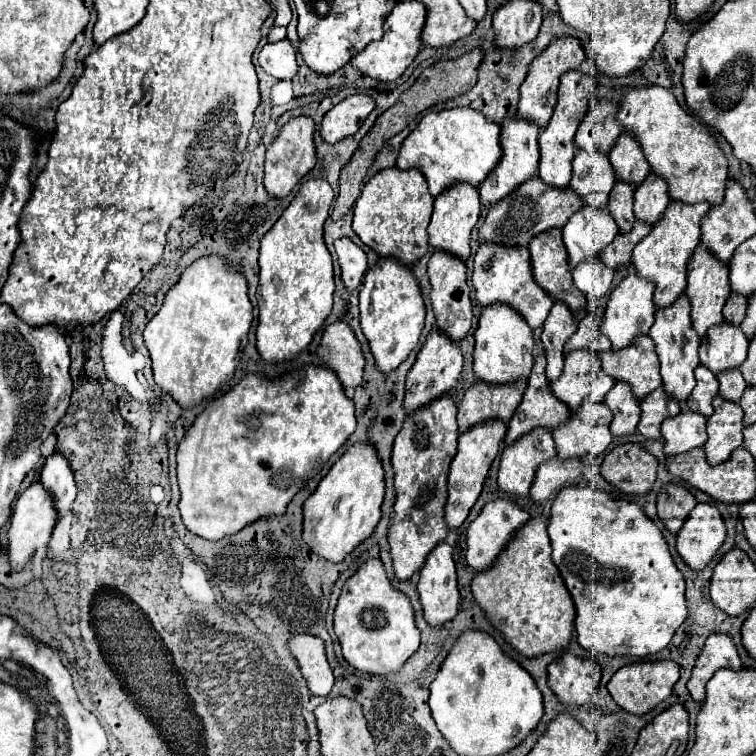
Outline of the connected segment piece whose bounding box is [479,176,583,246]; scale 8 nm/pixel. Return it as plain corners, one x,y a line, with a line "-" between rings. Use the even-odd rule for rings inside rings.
533,176
531,182
521,182
509,198
503,198
501,202
495,202
489,208
489,214
479,228
479,240
481,242
497,242
505,246
527,246
529,240
549,228
565,226
569,216
579,210
583,204
577,198
577,192
567,186
567,190
557,190
555,186
545,186
541,178

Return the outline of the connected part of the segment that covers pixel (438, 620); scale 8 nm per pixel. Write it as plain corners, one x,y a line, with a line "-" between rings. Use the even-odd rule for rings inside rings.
441,542
427,556
421,578
417,584
425,620
431,626
443,626
459,612
459,588
457,572
453,562
453,548
447,542

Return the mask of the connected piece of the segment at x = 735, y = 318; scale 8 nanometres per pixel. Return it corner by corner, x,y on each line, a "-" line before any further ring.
731,294
723,306
723,316
731,324
741,324
747,310
747,298
741,298
739,294

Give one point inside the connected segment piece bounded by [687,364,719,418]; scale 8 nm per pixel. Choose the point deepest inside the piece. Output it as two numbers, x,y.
707,386

